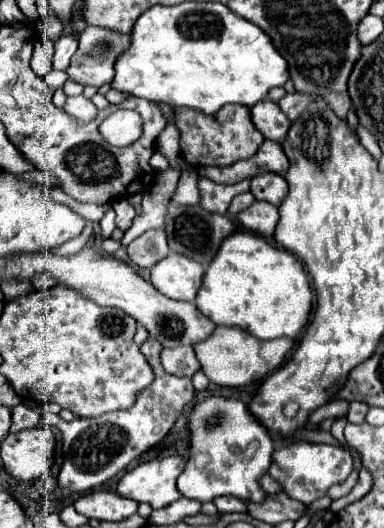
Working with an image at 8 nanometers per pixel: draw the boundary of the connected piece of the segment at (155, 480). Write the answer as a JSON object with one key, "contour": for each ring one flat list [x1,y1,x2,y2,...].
{"contour":[[181,455,147,461,123,475,117,493,137,503,147,503,153,509,163,509,183,497,175,481,185,467,187,459]]}

